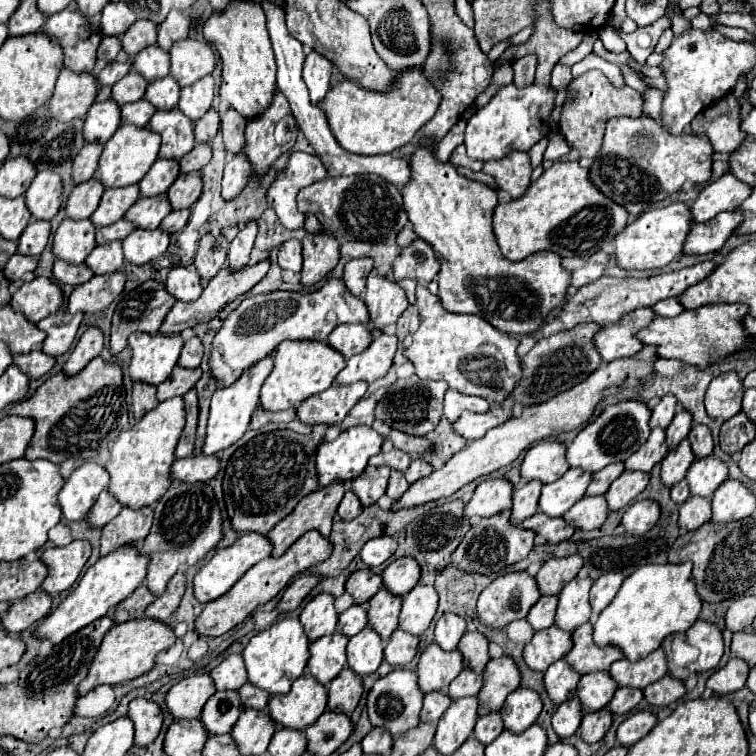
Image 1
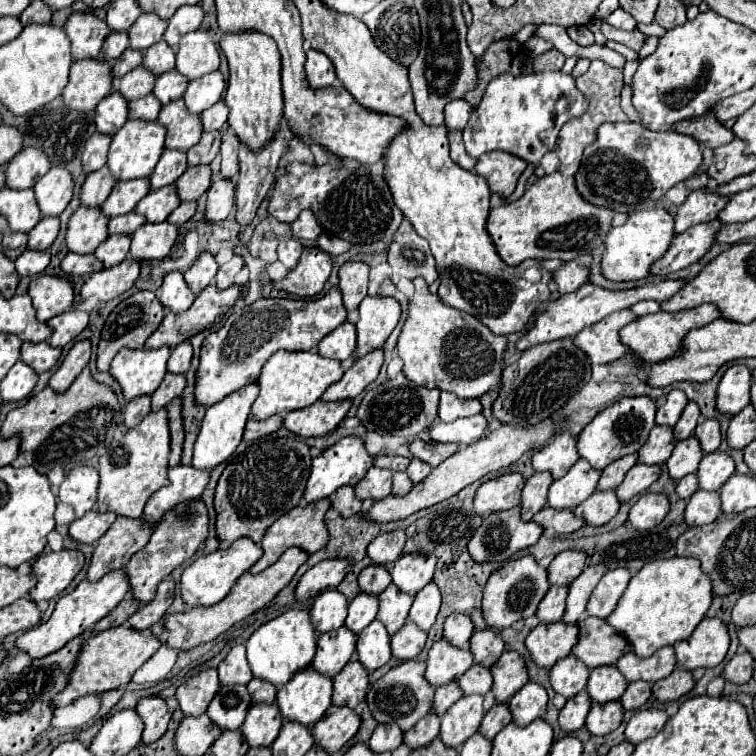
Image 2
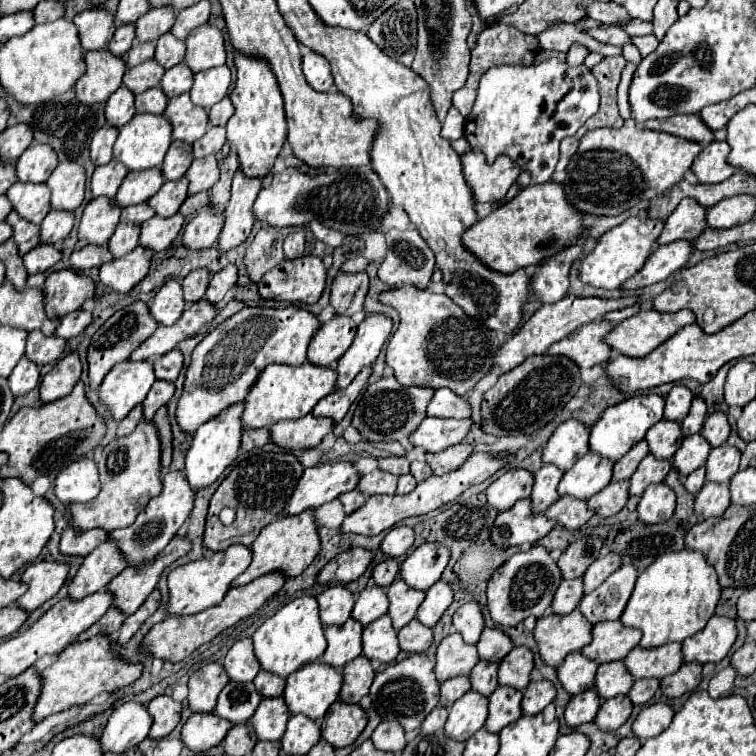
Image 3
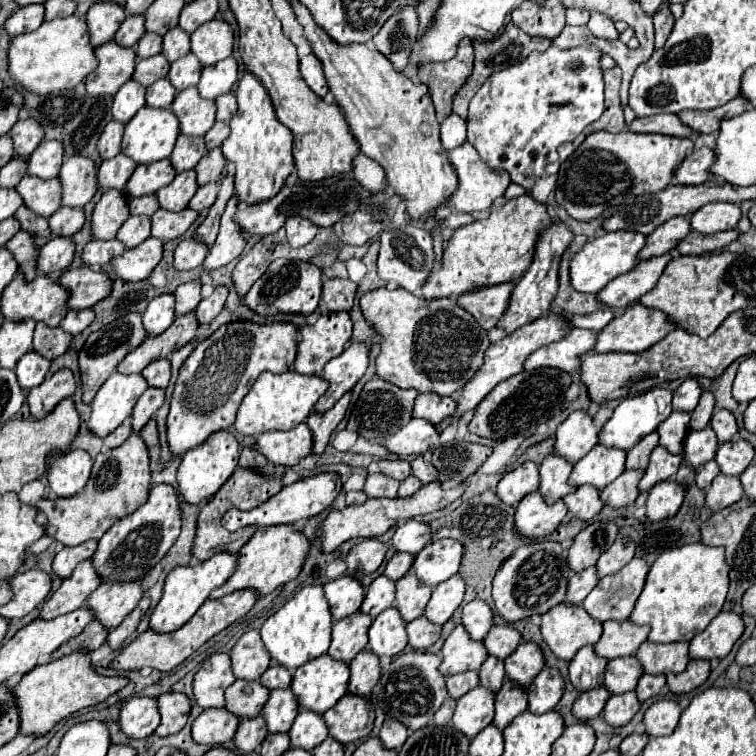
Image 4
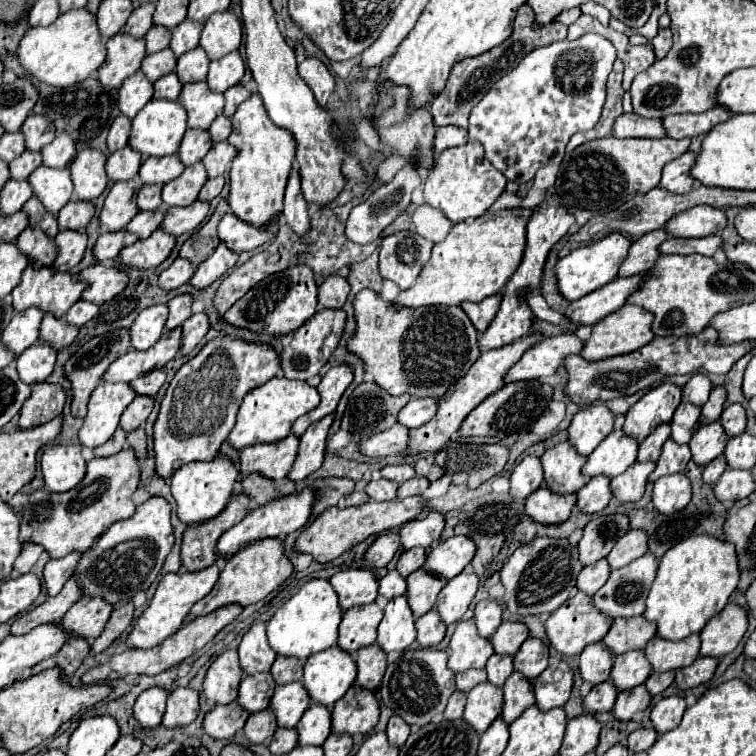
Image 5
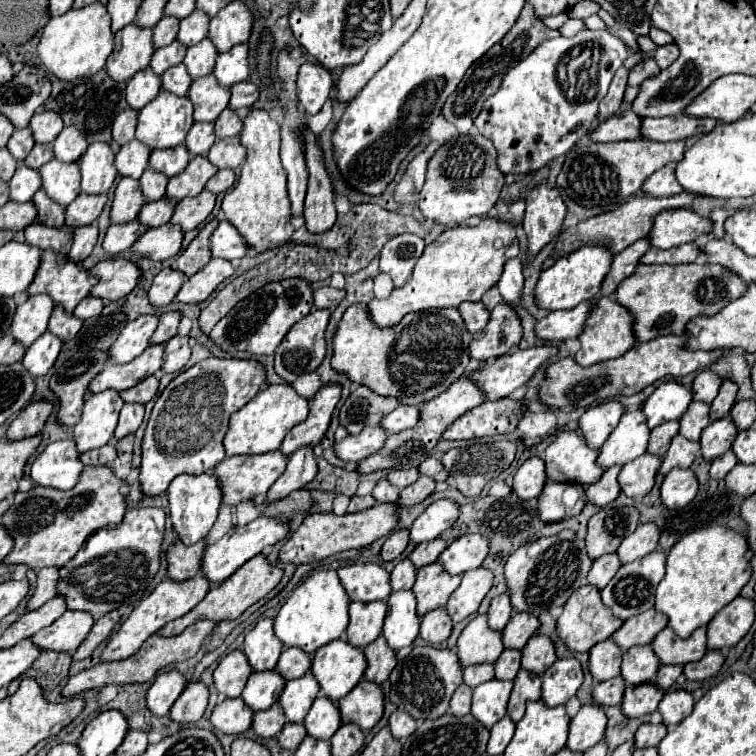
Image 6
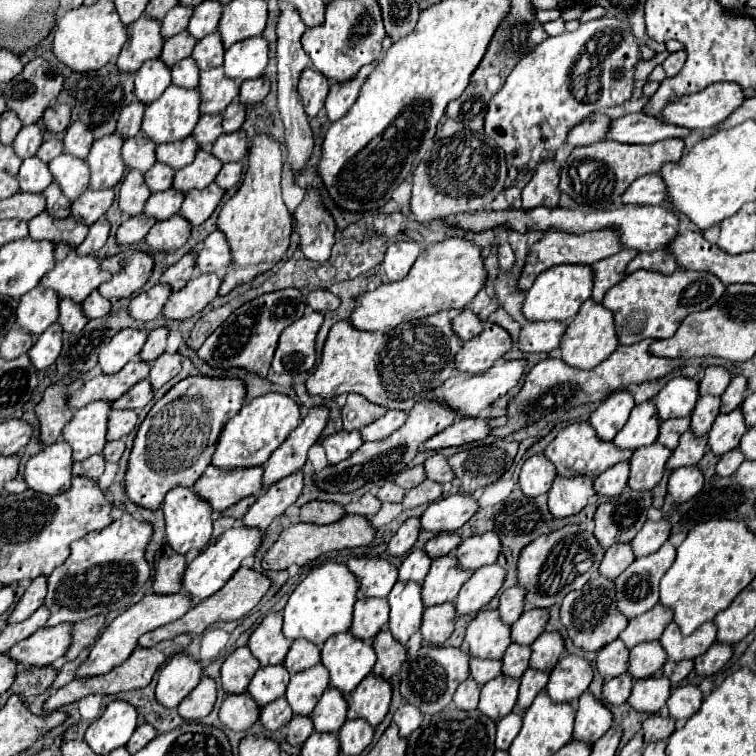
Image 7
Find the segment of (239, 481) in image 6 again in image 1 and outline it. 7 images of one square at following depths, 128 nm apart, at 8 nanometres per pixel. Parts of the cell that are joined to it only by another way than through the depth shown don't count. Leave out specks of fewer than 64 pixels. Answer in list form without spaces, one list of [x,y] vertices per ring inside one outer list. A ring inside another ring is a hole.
[[[360,380],[354,384],[338,384],[334,382],[328,390],[310,396],[304,404],[298,406],[298,418],[312,424],[338,424],[352,410],[352,406],[366,394],[368,382]]]

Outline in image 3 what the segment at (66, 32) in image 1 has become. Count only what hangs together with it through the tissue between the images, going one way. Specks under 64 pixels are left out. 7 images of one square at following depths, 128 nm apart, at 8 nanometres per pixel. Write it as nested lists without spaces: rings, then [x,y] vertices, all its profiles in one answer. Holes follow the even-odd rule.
[[[90,8],[74,16],[74,24],[80,34],[80,44],[82,50],[102,50],[110,42],[114,30],[116,30],[116,20],[114,14],[102,10],[102,8]]]

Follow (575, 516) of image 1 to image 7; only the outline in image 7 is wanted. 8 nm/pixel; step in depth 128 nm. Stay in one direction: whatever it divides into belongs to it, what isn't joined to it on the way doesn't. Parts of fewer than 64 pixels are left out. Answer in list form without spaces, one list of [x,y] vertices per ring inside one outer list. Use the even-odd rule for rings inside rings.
[[[652,444],[636,450],[630,458],[630,478],[628,486],[632,490],[652,490],[664,474],[664,464],[670,458],[670,450],[662,444]]]

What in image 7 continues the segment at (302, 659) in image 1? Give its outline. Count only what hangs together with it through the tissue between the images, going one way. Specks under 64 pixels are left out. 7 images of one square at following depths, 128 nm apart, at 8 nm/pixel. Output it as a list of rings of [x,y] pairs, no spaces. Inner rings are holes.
[[[328,562],[314,568],[290,594],[284,608],[284,636],[288,640],[306,638],[318,648],[334,634],[346,632],[352,622],[352,606],[356,602],[356,578],[348,572],[346,564]]]

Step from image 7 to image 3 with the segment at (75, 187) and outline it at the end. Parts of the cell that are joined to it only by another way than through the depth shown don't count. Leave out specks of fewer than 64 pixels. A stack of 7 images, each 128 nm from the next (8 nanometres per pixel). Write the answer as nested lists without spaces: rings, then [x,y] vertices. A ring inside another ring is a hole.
[[[16,182],[6,190],[6,196],[12,208],[20,214],[20,218],[40,224],[48,214],[48,188],[46,184],[24,184]]]

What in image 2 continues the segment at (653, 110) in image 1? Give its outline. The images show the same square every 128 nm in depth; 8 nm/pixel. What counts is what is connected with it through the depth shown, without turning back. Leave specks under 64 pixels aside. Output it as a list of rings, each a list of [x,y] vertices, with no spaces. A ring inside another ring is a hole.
[[[624,84],[621,92],[621,107],[630,116],[630,120],[640,122],[640,112],[632,104],[632,88],[626,84]]]

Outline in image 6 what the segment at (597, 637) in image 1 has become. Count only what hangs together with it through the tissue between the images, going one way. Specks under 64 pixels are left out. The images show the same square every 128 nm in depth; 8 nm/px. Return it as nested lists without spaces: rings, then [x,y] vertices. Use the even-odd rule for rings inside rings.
[[[704,528],[700,532],[690,532],[688,536],[684,536],[684,540],[672,546],[672,550],[668,552],[666,576],[660,580],[656,588],[654,610],[668,616],[668,628],[672,628],[678,638],[688,638],[696,628],[706,626],[728,602],[732,602],[738,596],[738,592],[748,582],[752,572],[746,552],[748,552],[746,538],[728,528]]]

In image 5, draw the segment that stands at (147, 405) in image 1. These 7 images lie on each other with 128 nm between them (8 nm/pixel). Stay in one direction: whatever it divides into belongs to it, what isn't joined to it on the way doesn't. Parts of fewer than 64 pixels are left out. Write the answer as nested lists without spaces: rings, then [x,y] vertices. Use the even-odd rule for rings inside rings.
[[[118,428],[116,432],[114,432],[114,436],[106,442],[106,444],[102,444],[102,446],[98,446],[96,450],[94,450],[94,456],[110,456],[110,454],[116,454],[116,452],[120,452],[120,450],[124,450],[128,444],[126,444],[126,432],[122,430],[122,428]],[[138,428],[138,430],[130,432],[130,434],[128,434],[128,444],[134,448],[136,456],[138,456],[142,462],[146,462],[146,458],[148,458],[148,448],[146,448],[146,432],[144,432],[144,428]]]

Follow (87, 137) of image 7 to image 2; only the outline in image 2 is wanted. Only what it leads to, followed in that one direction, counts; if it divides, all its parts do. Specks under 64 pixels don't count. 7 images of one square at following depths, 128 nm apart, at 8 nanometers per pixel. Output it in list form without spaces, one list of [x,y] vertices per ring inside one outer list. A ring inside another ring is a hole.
[[[38,148],[20,150],[6,166],[6,186],[8,188],[32,188],[36,180],[40,180],[50,170],[48,158]]]

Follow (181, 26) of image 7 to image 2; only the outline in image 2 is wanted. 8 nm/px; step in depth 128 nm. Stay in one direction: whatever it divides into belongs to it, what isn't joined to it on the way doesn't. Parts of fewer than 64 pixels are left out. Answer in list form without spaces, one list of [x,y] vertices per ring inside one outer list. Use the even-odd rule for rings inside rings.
[[[128,48],[112,66],[112,76],[114,78],[122,78],[124,74],[128,74],[130,70],[134,70],[136,66],[142,64],[142,52],[140,50],[132,50]]]

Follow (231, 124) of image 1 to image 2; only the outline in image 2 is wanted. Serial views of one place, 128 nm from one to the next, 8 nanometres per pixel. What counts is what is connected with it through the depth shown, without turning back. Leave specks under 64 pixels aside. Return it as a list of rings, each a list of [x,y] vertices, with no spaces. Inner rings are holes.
[[[224,128],[222,130],[222,148],[220,148],[222,176],[230,178],[230,180],[236,180],[236,172],[238,172],[238,144],[240,144],[238,136],[230,128]]]

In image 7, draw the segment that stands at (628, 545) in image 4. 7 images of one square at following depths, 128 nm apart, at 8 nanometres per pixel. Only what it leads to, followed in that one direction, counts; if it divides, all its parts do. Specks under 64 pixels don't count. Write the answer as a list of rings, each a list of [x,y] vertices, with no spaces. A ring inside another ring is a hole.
[[[648,520],[642,526],[642,530],[634,536],[630,546],[634,556],[640,558],[640,556],[648,556],[656,552],[666,540],[668,540],[668,520],[658,520],[658,522]]]

